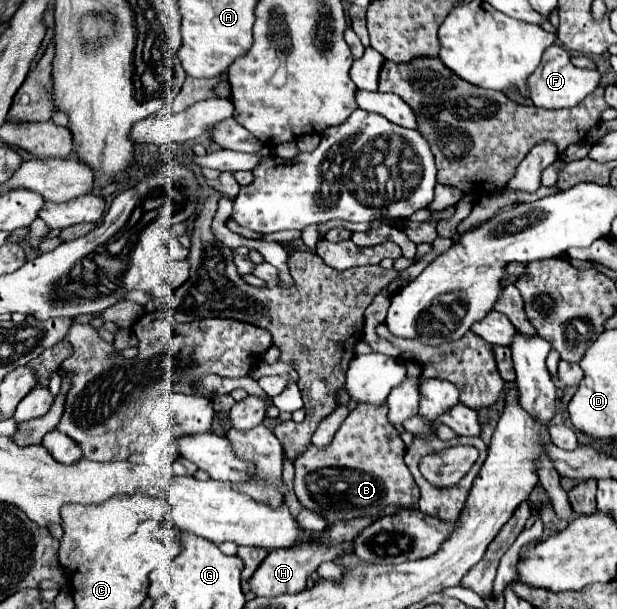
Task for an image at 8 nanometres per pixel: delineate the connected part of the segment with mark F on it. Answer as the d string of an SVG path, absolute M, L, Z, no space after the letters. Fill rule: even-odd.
M552 44L546 48L540 66L530 74L530 98L536 106L542 108L572 108L578 102L582 102L598 84L600 84L600 72L598 70L588 70L588 68L578 68L570 62L570 54L566 48L560 44Z

